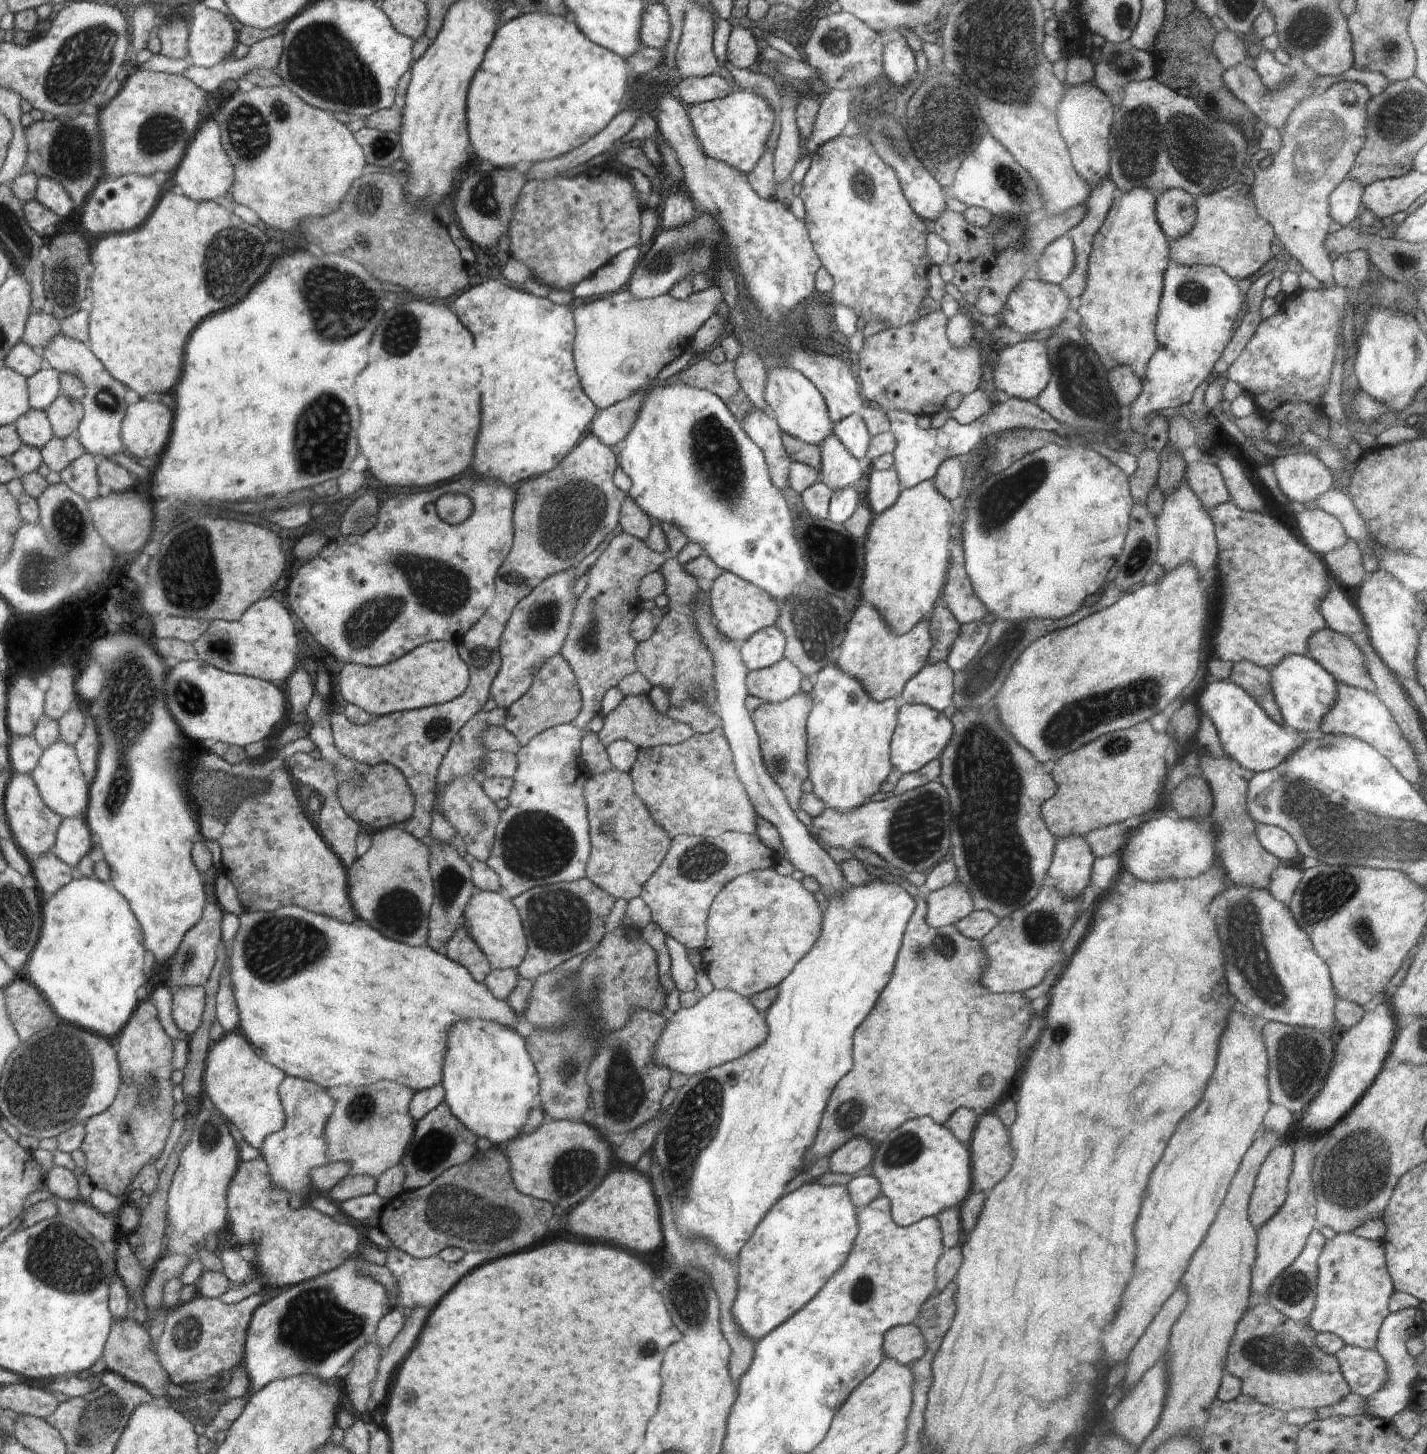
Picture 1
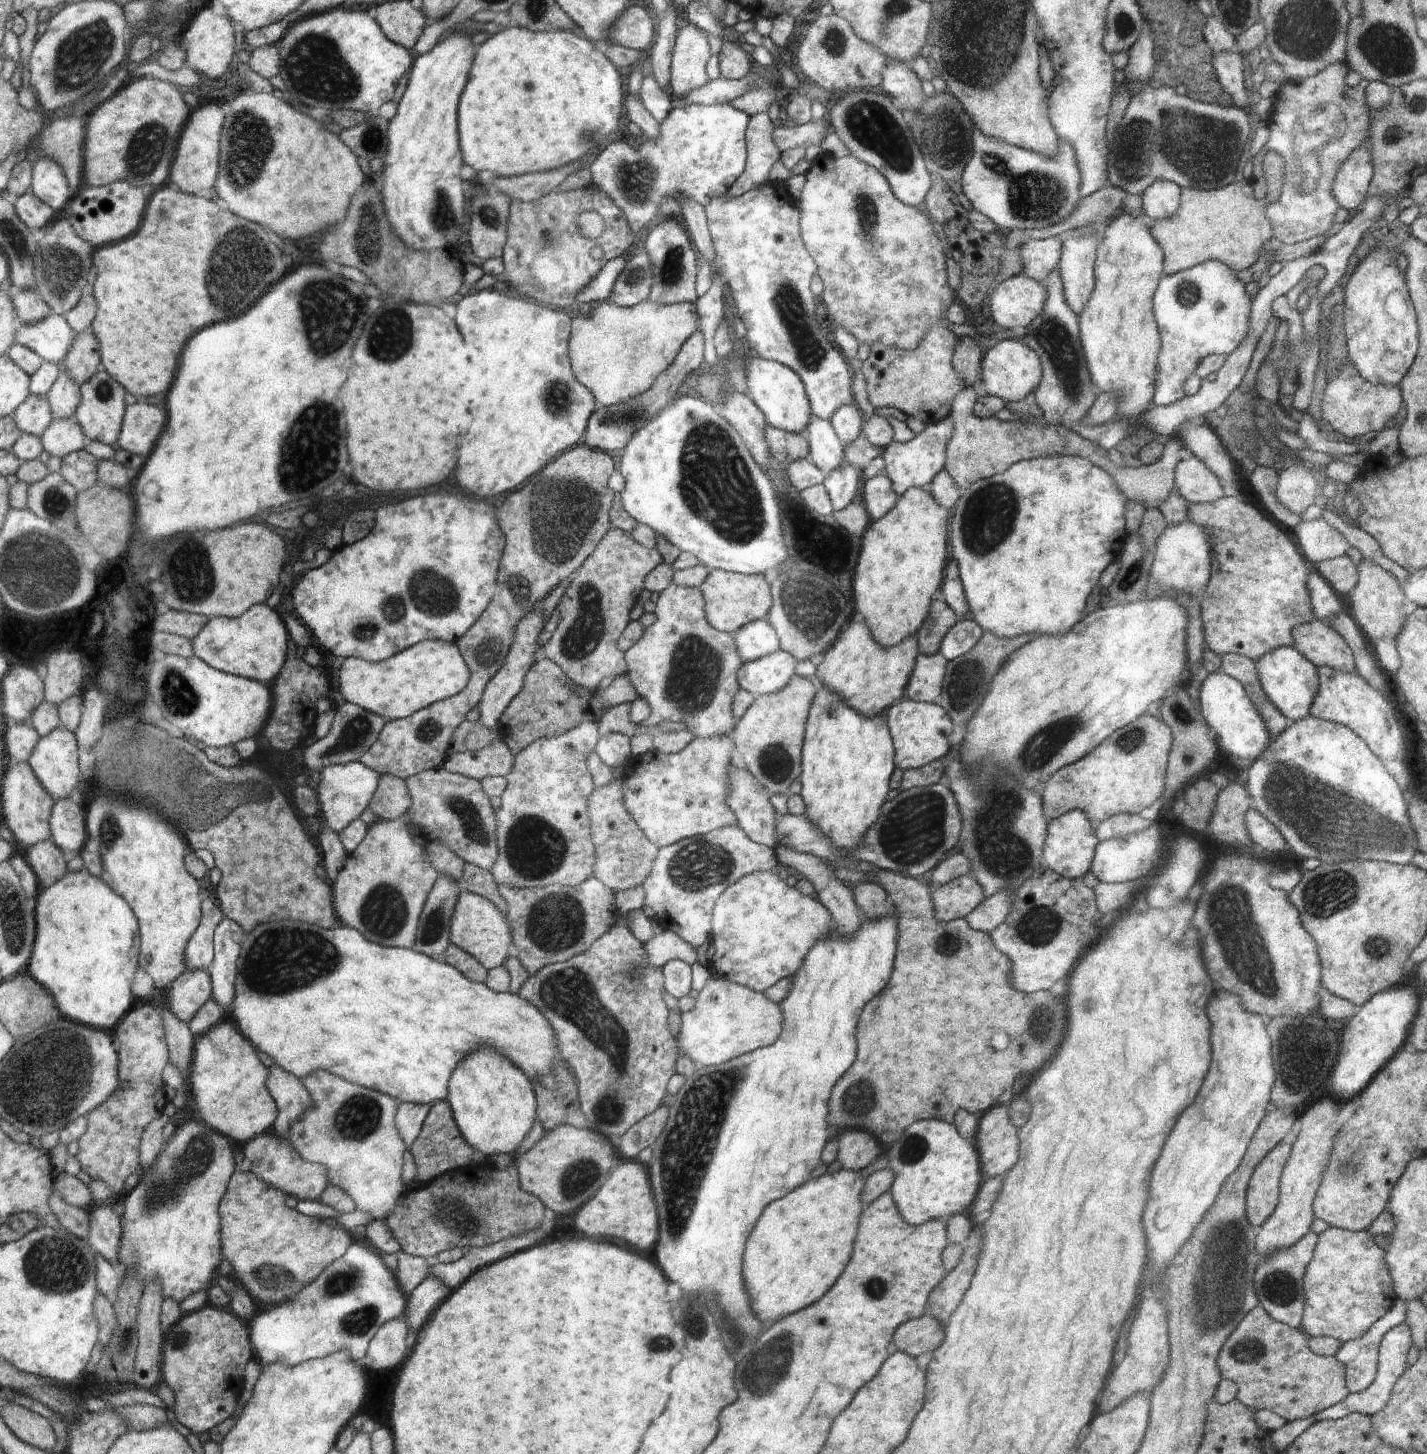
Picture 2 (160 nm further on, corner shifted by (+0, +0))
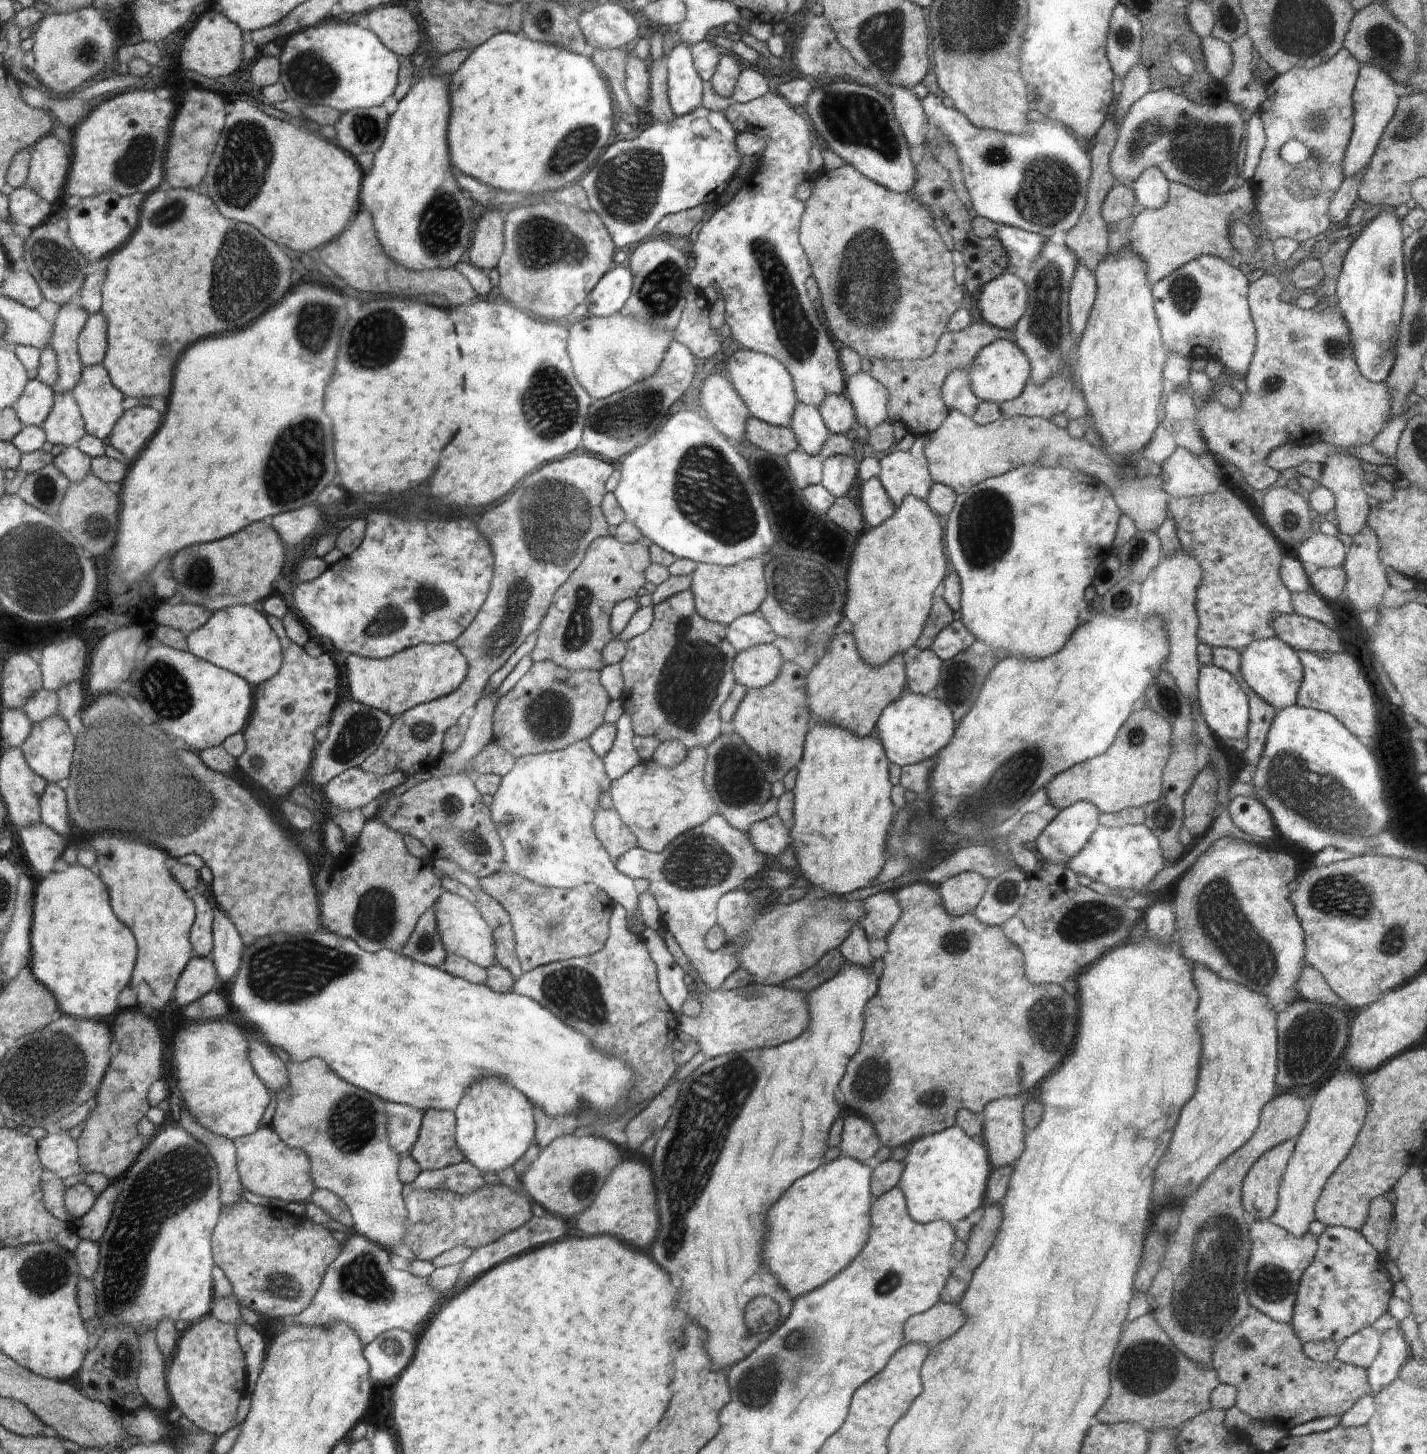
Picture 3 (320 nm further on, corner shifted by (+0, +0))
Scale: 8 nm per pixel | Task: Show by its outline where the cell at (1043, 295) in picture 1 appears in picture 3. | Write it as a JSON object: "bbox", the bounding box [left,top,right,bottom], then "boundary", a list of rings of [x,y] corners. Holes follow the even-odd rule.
{"bbox":[979,272,1026,329],"boundary":[[[1003,272],[980,288],[979,309],[990,326],[1013,329],[1026,311],[1026,282],[1012,272]]]}

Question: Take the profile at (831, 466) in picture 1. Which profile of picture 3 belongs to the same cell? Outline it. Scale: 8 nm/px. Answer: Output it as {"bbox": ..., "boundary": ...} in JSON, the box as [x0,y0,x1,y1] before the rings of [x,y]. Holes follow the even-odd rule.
{"bbox":[789,402,830,455],"boundary":[[[798,402],[792,423],[789,424],[795,434],[798,450],[816,455],[824,441],[830,436],[817,406]]]}

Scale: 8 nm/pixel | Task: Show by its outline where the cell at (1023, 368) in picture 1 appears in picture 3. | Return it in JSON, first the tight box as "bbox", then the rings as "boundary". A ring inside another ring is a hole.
{"bbox":[969,339,1030,403],"boundary":[[[998,339],[987,344],[973,358],[969,379],[972,392],[981,401],[1006,403],[1018,398],[1030,380],[1030,360],[1014,341]]]}

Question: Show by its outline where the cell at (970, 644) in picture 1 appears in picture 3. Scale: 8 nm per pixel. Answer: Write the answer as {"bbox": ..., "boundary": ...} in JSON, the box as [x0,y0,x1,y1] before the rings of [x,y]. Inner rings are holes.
{"bbox":[931,619,975,661],"boundary":[[[960,619],[953,620],[938,633],[931,644],[931,649],[945,661],[968,650],[974,641],[975,638],[971,632],[968,632],[962,621]]]}

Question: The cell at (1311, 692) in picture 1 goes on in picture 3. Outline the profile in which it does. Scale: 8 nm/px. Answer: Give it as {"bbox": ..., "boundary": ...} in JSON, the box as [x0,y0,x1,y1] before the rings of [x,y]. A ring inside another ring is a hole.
{"bbox":[1239,637,1303,710],"boundary":[[[1278,637],[1253,640],[1240,651],[1239,672],[1246,684],[1268,704],[1280,710],[1296,704],[1303,677],[1303,666],[1297,652]]]}

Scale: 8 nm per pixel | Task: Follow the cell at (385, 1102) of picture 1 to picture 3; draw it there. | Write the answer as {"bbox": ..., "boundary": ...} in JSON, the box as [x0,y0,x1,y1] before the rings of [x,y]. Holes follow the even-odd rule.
{"bbox":[271,1057,412,1254],"boundary":[[[312,1057],[304,1062],[288,1061],[290,1086],[276,1092],[277,1105],[271,1127],[288,1146],[302,1149],[310,1158],[310,1176],[316,1189],[335,1192],[351,1209],[355,1226],[353,1231],[368,1237],[394,1254],[394,1249],[404,1243],[412,1224],[404,1200],[404,1184],[399,1179],[401,1158],[392,1148],[388,1134],[388,1116],[384,1102],[360,1090],[334,1074],[322,1058]]]}

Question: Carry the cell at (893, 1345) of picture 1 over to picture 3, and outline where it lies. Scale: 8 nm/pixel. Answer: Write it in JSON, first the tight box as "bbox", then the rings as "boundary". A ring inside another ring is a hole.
{"bbox":[904,1300,966,1346],"boundary":[[[943,1300],[927,1311],[912,1316],[908,1320],[908,1328],[904,1326],[904,1336],[908,1342],[929,1344],[935,1346],[938,1342],[952,1336],[966,1322],[964,1314],[954,1303]]]}

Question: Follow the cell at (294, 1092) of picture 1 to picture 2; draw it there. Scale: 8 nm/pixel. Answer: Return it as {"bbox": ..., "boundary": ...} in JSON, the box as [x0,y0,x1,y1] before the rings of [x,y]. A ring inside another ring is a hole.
{"bbox":[267,1064,312,1137],"boundary":[[[274,1064],[270,1068],[267,1088],[278,1105],[278,1116],[272,1132],[284,1137],[290,1134],[292,1124],[310,1108],[312,1096],[299,1077]]]}

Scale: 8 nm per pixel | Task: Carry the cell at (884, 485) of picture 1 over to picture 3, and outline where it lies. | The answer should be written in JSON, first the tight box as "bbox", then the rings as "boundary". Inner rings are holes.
{"bbox":[859,477,898,527],"boundary":[[[878,477],[861,482],[860,487],[859,506],[865,527],[878,527],[898,510]]]}

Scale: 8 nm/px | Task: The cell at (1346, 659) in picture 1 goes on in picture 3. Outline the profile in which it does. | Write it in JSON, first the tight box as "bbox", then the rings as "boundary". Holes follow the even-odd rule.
{"bbox":[1273,613,1342,653],"boundary":[[[1296,613],[1278,615],[1273,620],[1275,636],[1294,651],[1342,653],[1341,640],[1334,629]]]}

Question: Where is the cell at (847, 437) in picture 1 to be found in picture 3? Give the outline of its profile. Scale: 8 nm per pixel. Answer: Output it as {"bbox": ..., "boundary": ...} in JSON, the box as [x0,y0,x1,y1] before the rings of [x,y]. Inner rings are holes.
{"bbox":[819,394,855,435],"boundary":[[[846,394],[830,395],[819,411],[830,435],[845,434],[855,426],[855,412]]]}

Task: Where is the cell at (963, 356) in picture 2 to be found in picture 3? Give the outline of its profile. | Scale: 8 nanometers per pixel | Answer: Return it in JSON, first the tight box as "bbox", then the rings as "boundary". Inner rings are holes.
{"bbox":[942,370,980,418],"boundary":[[[969,370],[952,371],[942,385],[942,400],[950,411],[960,411],[967,418],[973,418],[980,399],[972,392]]]}

